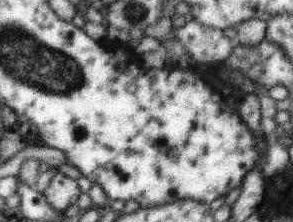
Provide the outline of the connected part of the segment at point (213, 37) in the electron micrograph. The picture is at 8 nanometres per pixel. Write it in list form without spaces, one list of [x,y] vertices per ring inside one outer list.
[[[194,19],[186,22],[185,26],[175,29],[175,37],[184,49],[198,64],[214,64],[222,62],[233,49],[231,41],[221,30],[202,26]]]

